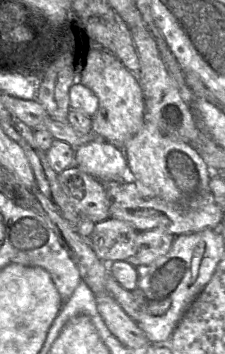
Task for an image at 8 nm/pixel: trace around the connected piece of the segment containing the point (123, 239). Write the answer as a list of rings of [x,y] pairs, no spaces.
[[[117,218],[94,225],[89,241],[97,257],[106,264],[126,261],[137,252],[138,231]]]

